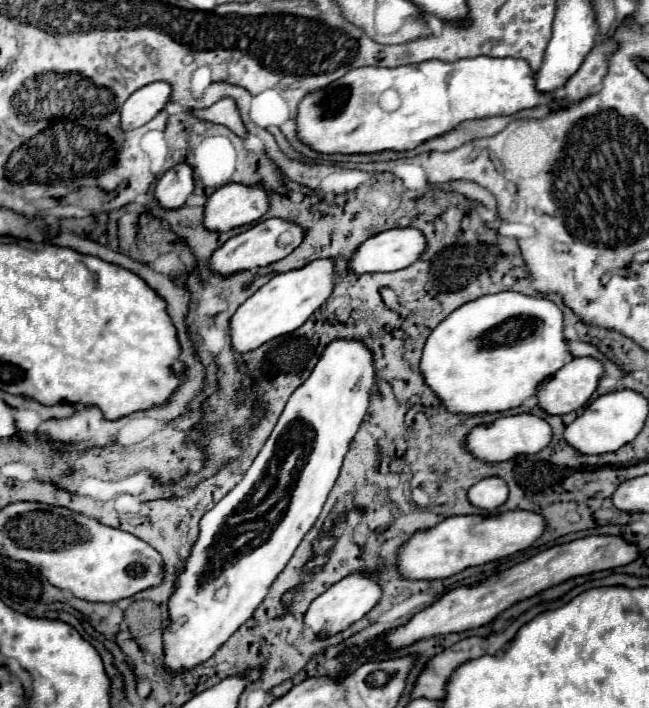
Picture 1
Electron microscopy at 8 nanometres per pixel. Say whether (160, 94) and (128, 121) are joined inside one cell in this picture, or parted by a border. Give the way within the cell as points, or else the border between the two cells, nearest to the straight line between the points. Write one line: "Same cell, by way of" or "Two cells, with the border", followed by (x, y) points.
Same cell, by way of (141, 103)

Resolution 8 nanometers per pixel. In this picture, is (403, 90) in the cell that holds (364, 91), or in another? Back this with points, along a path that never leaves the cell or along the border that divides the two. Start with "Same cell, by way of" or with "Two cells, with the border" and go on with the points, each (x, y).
Same cell, by way of (397, 73)

